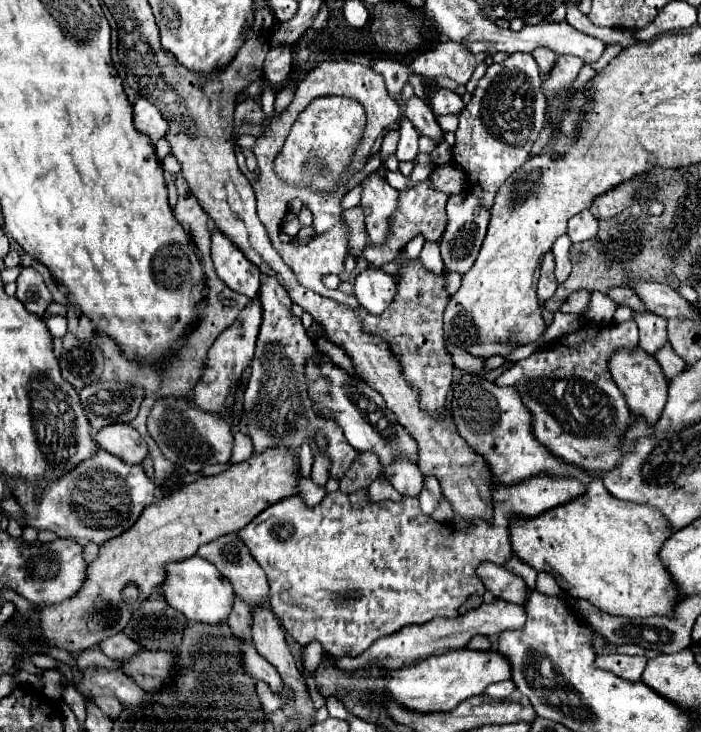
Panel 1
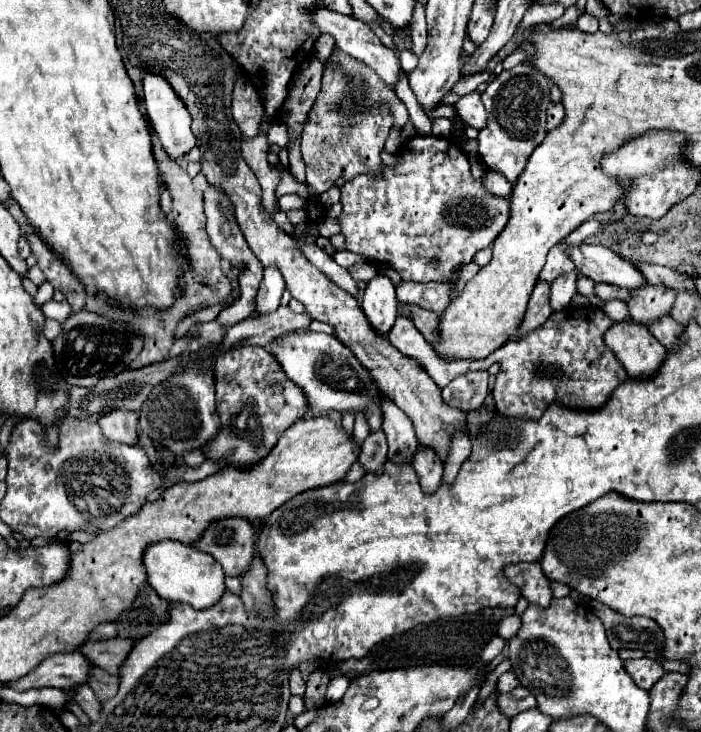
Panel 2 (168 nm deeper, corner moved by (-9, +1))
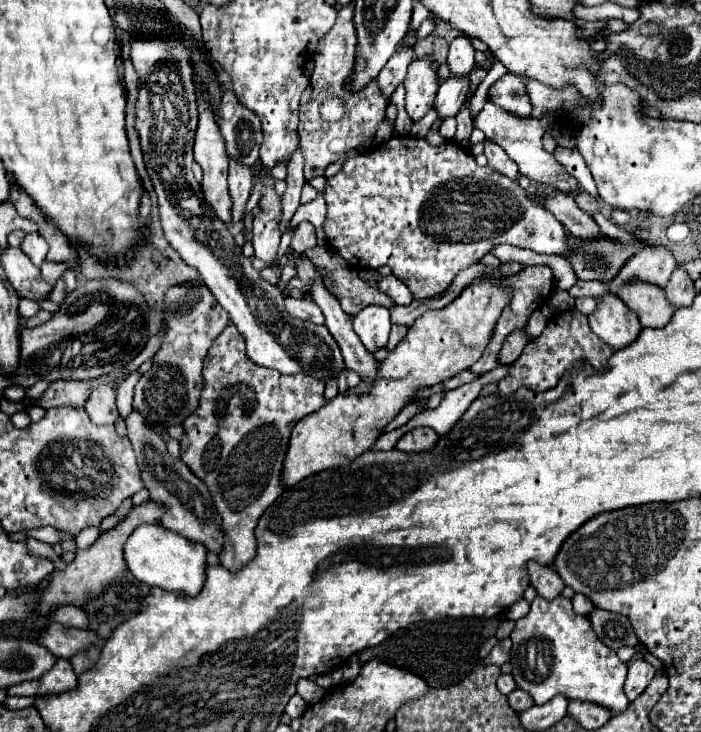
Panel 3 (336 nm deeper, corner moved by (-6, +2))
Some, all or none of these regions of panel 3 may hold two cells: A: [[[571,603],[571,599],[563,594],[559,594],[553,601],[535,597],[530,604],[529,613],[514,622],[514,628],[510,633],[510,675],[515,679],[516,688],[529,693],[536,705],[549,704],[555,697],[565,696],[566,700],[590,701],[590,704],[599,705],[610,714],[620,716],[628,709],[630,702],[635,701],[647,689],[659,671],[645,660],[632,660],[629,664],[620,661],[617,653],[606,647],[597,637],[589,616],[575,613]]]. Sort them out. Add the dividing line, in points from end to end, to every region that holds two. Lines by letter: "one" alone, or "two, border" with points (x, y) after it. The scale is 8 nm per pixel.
A: two, border (628, 664), (623, 687), (630, 701)

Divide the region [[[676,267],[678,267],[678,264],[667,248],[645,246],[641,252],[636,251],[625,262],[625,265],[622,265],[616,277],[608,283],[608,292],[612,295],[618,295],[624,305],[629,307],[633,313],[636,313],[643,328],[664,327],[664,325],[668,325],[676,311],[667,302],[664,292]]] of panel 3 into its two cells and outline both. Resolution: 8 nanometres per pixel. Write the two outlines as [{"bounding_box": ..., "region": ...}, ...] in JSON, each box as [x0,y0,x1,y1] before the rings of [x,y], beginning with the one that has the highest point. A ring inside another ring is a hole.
[{"bounding_box":[608,246,678,295],"region":[[[645,246],[622,265],[616,277],[608,283],[608,292],[618,295],[621,288],[632,282],[655,285],[664,290],[676,267],[678,264],[667,248]]]},{"bounding_box":[618,282,676,328],"region":[[[632,282],[621,288],[618,297],[636,313],[643,328],[660,328],[668,325],[676,311],[667,302],[664,290],[655,285]]]}]

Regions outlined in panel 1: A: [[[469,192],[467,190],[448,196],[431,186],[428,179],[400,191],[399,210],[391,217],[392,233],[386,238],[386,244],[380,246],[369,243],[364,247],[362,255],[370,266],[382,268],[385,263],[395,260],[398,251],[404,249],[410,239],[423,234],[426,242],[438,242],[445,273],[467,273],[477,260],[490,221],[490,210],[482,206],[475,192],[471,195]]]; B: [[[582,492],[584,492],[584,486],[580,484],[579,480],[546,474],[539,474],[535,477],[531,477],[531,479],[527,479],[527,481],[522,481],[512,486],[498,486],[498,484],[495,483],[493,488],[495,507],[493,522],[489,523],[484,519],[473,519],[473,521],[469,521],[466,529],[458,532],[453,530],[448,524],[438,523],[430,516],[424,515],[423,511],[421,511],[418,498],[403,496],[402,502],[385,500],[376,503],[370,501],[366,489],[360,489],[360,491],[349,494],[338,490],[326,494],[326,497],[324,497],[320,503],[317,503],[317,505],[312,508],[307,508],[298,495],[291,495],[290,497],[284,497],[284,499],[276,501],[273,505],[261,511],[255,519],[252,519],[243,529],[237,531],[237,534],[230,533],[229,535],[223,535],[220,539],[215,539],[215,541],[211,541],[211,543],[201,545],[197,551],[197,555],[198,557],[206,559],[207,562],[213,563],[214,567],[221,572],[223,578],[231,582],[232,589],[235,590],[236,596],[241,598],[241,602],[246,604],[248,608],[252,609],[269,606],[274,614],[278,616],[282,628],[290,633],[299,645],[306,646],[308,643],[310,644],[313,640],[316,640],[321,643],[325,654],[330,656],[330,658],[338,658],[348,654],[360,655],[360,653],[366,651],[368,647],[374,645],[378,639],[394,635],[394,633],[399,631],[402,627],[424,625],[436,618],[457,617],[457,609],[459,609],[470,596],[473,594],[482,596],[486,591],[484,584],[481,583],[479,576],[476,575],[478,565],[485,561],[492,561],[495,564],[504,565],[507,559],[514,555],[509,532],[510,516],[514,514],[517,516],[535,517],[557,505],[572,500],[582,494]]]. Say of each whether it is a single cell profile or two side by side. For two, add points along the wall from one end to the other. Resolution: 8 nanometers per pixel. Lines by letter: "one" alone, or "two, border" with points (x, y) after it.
A: two, border (449, 196), (445, 204), (446, 224), (442, 230), (439, 242)
B: two, border (235, 534), (245, 544), (251, 556), (265, 573), (269, 588), (269, 605)

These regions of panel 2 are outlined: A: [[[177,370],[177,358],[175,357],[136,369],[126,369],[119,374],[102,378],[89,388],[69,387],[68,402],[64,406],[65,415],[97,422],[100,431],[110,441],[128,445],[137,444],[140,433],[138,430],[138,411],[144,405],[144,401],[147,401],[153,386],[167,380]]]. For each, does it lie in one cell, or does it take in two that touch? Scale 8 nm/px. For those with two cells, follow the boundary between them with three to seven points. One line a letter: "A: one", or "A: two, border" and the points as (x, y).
A: two, border (137, 412), (125, 408), (112, 408), (101, 416), (98, 421)

